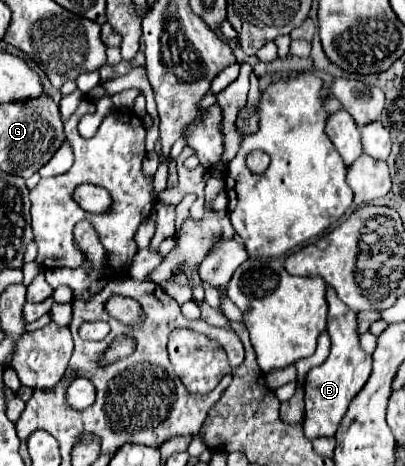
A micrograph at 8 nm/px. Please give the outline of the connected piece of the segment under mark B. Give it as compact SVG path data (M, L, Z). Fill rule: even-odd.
M327 288L327 302L329 302L329 318L327 318L327 332L331 336L331 354L321 364L309 370L305 378L305 436L309 440L325 434L335 434L337 426L347 412L349 402L357 396L357 392L365 386L371 374L371 356L361 350L359 334L357 334L357 314L345 306L335 290Z

